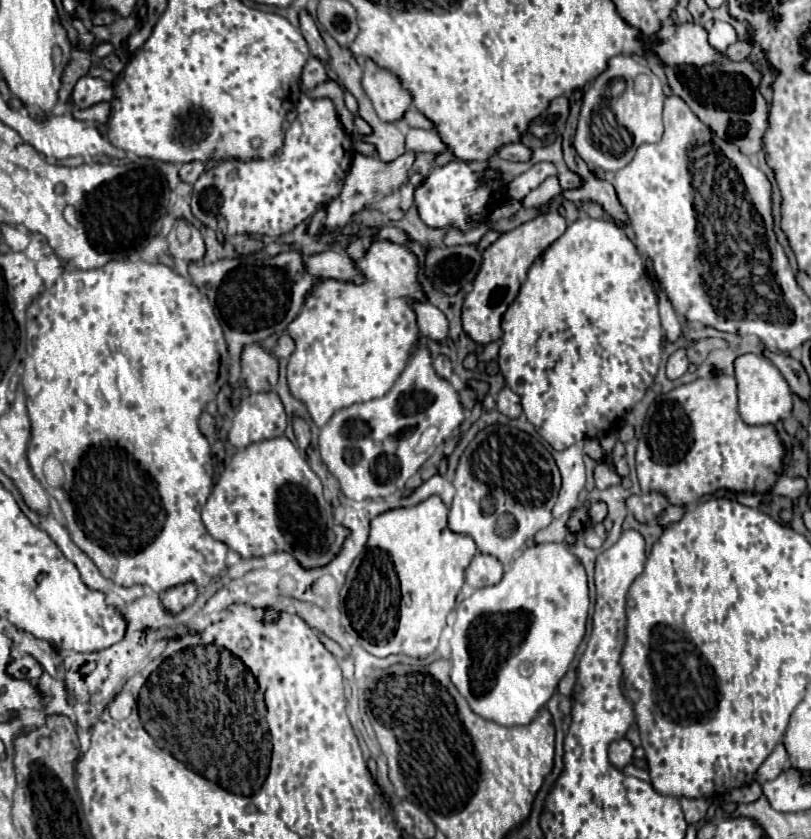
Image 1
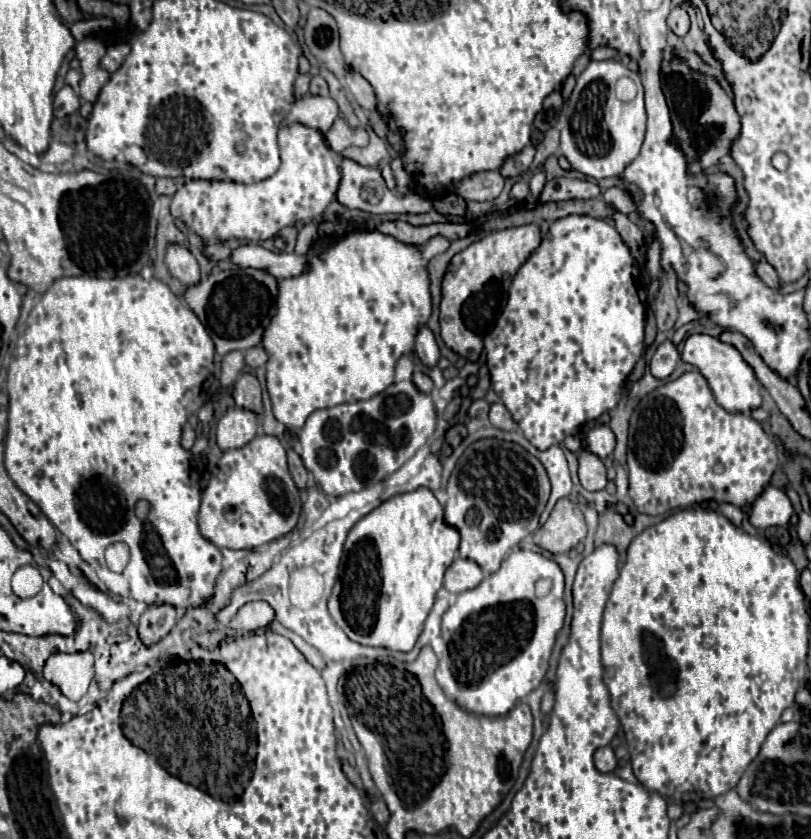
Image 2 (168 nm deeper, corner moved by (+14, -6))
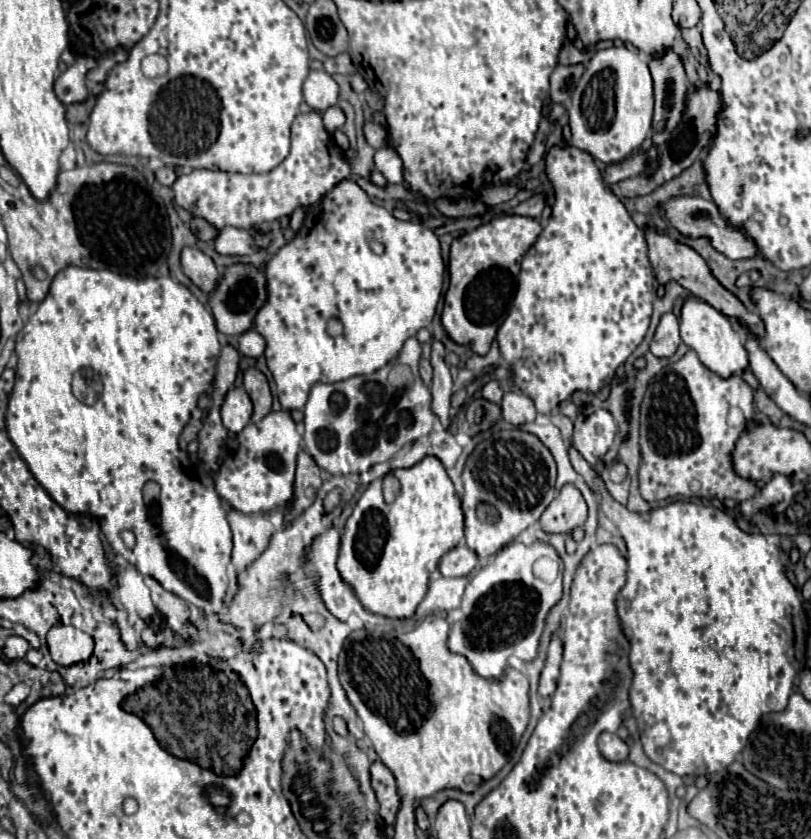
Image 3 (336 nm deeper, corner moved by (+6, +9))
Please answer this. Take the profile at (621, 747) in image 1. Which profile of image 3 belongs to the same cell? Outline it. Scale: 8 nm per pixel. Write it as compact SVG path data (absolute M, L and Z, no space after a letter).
M601 733L599 735L599 751L609 761L625 761L629 755L629 747L615 733Z

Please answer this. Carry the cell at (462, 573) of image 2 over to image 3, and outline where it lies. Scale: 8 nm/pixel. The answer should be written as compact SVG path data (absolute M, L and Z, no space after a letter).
M457 545L439 561L439 571L443 577L467 577L479 565L477 553L473 553L467 545Z

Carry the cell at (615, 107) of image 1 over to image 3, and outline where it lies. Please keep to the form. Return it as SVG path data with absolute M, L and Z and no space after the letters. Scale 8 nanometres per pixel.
M609 47L597 51L585 67L577 89L573 91L569 105L569 127L571 127L571 145L593 155L603 163L617 163L635 153L651 131L653 117L653 81L649 70L650 58L644 59L636 50L627 47Z

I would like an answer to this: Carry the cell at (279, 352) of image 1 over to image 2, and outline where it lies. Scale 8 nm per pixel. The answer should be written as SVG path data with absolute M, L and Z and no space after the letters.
M255 346L255 348L249 348L249 350L245 350L245 364L249 364L251 368L259 368L259 366L263 366L265 362L267 362L267 352L261 348L261 346Z

